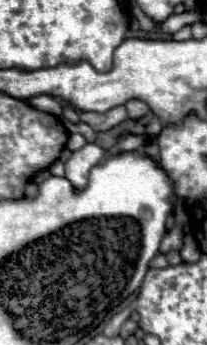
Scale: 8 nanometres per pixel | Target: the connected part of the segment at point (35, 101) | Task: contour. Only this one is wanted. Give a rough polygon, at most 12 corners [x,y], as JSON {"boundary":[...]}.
{"boundary":[[49,95],[29,99],[31,107],[61,119],[61,105]]}

